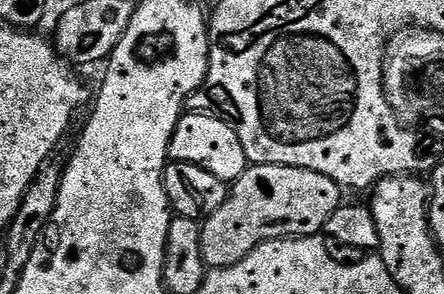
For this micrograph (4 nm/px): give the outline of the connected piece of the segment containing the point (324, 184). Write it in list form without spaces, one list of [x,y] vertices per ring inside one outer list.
[[[253,164],[231,185],[226,202],[214,210],[209,220],[203,221],[202,258],[209,269],[229,268],[246,254],[250,254],[259,244],[271,240],[290,240],[297,236],[315,236],[323,233],[324,223],[334,214],[334,210],[342,203],[342,189],[326,174],[318,174],[314,170],[295,168],[294,166],[278,166],[277,164]]]

